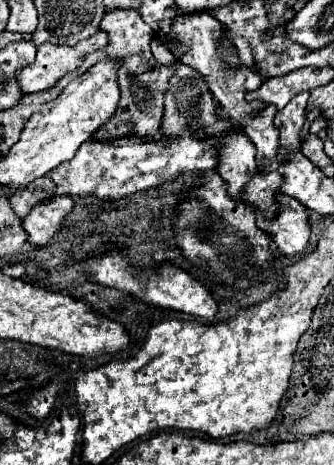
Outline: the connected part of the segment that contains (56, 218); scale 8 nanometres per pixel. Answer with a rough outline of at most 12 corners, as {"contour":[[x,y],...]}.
{"contour":[[72,197],[38,203],[22,219],[28,239],[50,243]]}

